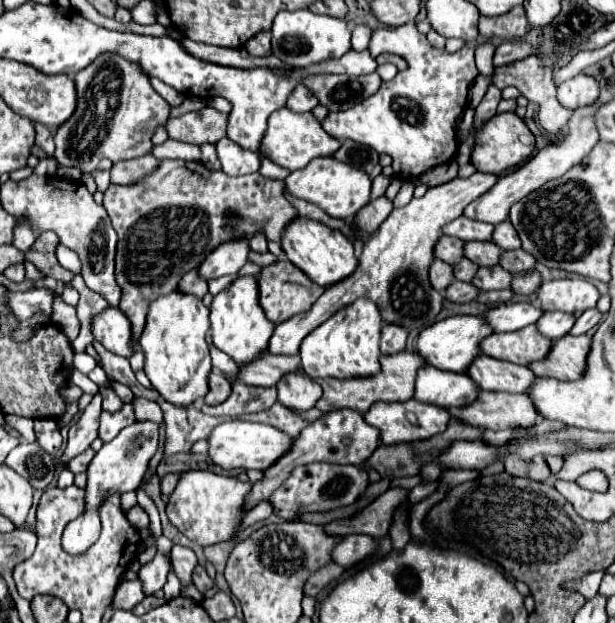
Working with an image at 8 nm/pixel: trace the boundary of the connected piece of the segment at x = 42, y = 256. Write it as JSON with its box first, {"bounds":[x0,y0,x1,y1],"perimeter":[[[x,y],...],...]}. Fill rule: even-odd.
{"bounds":[25,231,73,281],"perimeter":[[[45,231],[39,235],[39,239],[35,241],[35,245],[25,253],[25,259],[31,261],[33,265],[37,265],[37,269],[41,273],[45,273],[47,277],[53,277],[53,279],[67,279],[71,281],[73,273],[63,269],[57,261],[57,255],[55,255],[55,249],[59,245],[59,237],[53,233],[53,231]]]}

